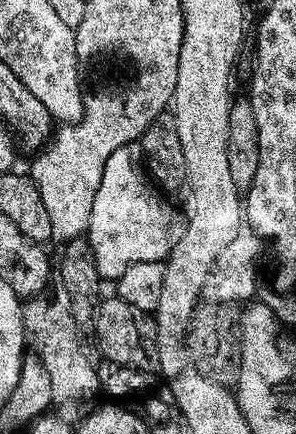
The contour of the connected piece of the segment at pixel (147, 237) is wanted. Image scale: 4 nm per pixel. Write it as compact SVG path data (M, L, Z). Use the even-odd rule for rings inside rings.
M133 146L115 148L115 152L111 152L111 160L107 160L103 168L103 180L99 180L99 192L95 192L95 204L91 208L87 240L92 244L97 263L101 265L106 279L109 280L128 274L130 267L138 266L141 262L166 261L170 257L168 254L178 249L182 236L178 211L176 214L160 198L162 195L155 189L154 183L147 180L142 167L133 163L133 152L135 154Z

